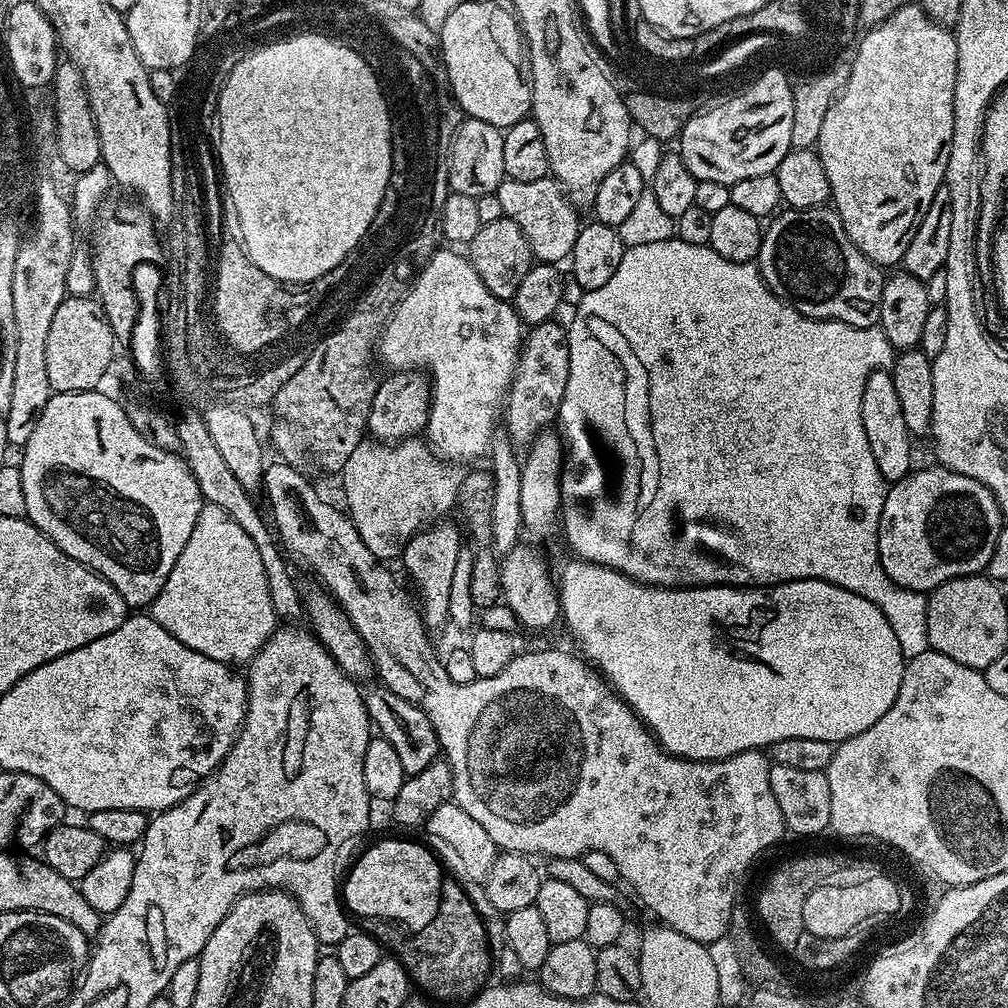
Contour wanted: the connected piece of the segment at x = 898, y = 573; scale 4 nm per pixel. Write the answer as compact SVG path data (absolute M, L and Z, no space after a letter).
M917 467L885 491L878 530L878 554L882 570L886 570L889 578L898 586L925 594L931 594L938 586L959 576L983 573L994 554L1000 529L1006 524L996 496L985 484L949 468L935 467Z

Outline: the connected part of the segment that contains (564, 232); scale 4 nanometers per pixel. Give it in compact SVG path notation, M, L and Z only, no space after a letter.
M505 178L495 190L498 202L502 202L502 210L506 219L514 222L522 234L526 234L526 242L530 242L533 257L541 264L559 265L560 260L567 261L574 250L574 242L582 227L577 209L568 201L563 188L555 179L538 182L514 182Z

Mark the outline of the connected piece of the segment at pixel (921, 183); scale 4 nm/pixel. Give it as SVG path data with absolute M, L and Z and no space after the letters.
M916 2L902 6L897 12L890 14L890 18L886 18L884 24L869 27L865 32L868 33L861 38L856 57L851 57L850 60L852 65L850 78L843 92L830 106L830 110L826 110L826 119L822 122L822 134L818 134L814 151L820 156L822 170L826 170L828 190L834 211L840 215L842 226L851 238L852 244L858 246L861 254L867 260L873 260L877 266L899 265L906 254L906 246L914 242L914 234L918 226L922 226L922 218L926 218L926 210L930 210L930 202L934 202L934 194L938 194L938 190L944 184L946 162L950 158L950 142L954 134L954 86L958 74L958 46L955 35L947 27L934 23Z

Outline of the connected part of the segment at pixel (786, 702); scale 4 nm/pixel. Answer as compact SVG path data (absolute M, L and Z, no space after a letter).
M576 558L573 561L558 576L563 623L568 623L569 630L576 635L579 651L603 673L616 695L636 711L660 747L673 756L681 756L684 760L721 760L739 752L771 749L772 744L782 742L782 738L818 738L835 745L846 738L854 738L854 734L862 734L862 730L870 730L870 726L894 706L896 688L902 686L904 677L904 649L896 646L896 634L888 631L886 618L879 610L866 602L866 598L842 586L825 580L787 580L784 584L771 586L658 588L645 586L618 570L592 564L589 560Z

